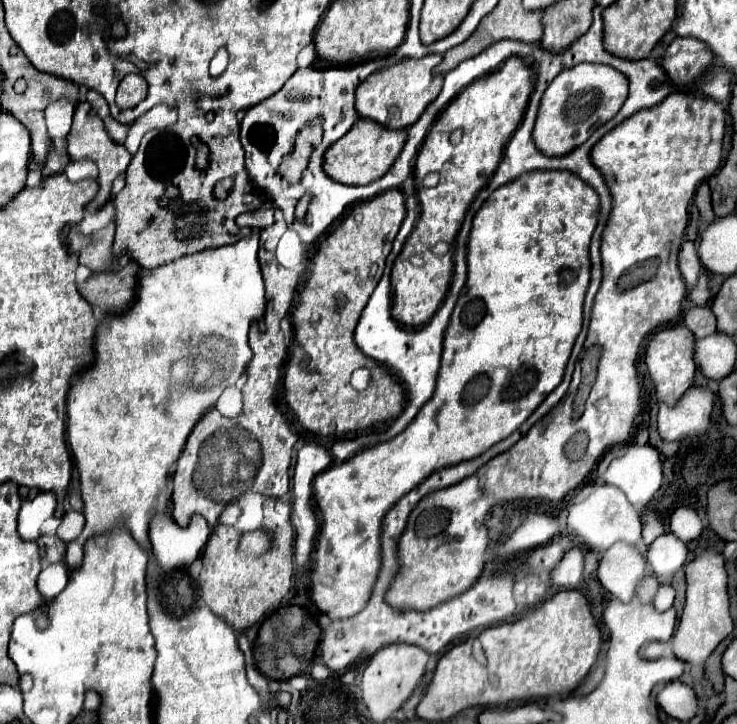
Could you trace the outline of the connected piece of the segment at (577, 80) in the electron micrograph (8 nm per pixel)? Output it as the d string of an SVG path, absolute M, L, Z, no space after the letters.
M580 64L576 68L564 70L544 92L544 100L540 102L540 112L538 112L538 120L536 120L536 128L534 128L534 140L536 146L544 152L544 154L564 154L570 152L574 146L580 146L588 140L588 136L600 126L604 124L604 120L610 120L620 106L624 104L628 96L628 78L618 72L616 68L608 68L606 64Z

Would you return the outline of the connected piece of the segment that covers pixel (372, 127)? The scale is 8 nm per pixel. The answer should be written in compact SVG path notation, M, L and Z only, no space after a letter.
M358 118L346 136L342 136L336 144L332 144L324 154L324 172L332 176L336 182L344 184L370 184L372 180L384 176L392 166L392 160L402 152L406 144L408 128L384 128L370 118Z

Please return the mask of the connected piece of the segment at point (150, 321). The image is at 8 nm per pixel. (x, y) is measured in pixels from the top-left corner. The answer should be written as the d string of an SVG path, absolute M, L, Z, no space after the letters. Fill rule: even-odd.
M248 236L236 244L182 256L172 264L164 264L164 268L156 268L156 272L142 272L134 306L122 316L108 316L102 320L96 334L94 366L74 378L66 400L66 438L80 474L80 492L86 516L82 534L66 548L68 568L78 568L82 564L84 544L92 536L104 536L118 526L126 528L132 538L150 552L150 520L158 512L166 512L170 500L170 492L166 488L168 468L178 460L196 422L216 406L216 400L212 400L216 392L200 392L200 388L186 386L182 386L184 392L180 392L180 396L172 396L172 400L168 400L168 376L172 376L172 364L184 356L188 336L212 336L212 332L224 340L232 340L232 344L236 344L236 352L252 352L248 346L248 328L252 320L262 320L264 306L266 300L258 264L258 236Z

